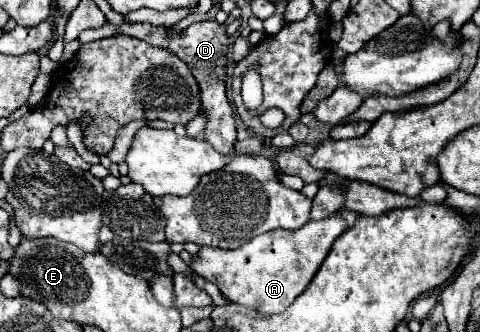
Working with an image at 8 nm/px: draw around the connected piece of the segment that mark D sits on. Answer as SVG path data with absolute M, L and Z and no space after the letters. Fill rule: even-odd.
M201 21L201 23L193 23L189 25L185 31L175 31L171 33L167 27L153 27L149 23L123 23L121 27L113 27L111 23L105 23L105 27L101 29L87 29L87 31L81 31L79 33L79 43L91 43L95 39L103 39L103 37L111 37L111 35L117 35L117 33L123 33L123 35L129 35L129 37L137 37L137 39L143 39L147 41L149 45L159 45L159 47L165 47L173 53L179 55L179 59L183 59L197 83L199 83L199 89L201 89L201 101L203 101L203 113L209 115L209 123L205 127L205 139L223 155L235 155L235 141L237 141L237 135L235 135L235 117L233 117L233 109L225 97L225 65L227 65L227 49L229 49L229 37L225 33L225 25L219 25L217 21Z

